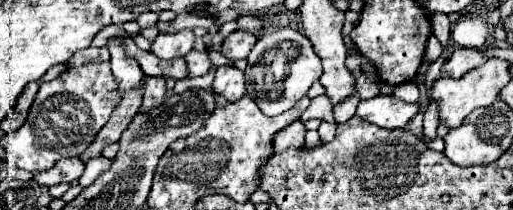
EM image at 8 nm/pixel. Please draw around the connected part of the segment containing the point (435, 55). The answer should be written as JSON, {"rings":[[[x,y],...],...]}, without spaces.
{"rings":[[[432,34],[432,36],[430,36],[430,40],[428,40],[426,58],[428,58],[428,62],[436,62],[436,60],[440,58],[440,54],[442,54],[442,46],[440,46],[440,42],[436,40],[436,36]]]}

